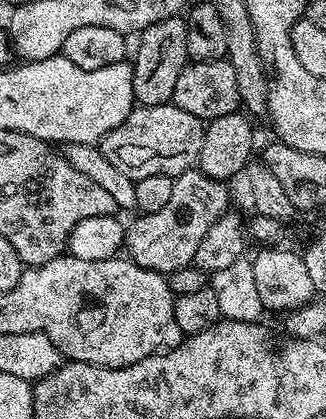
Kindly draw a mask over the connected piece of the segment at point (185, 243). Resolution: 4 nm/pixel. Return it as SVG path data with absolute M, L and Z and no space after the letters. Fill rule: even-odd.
M196 166L181 172L174 179L171 199L159 210L138 215L138 220L126 227L123 248L128 259L162 274L183 270L192 264L195 250L199 250L199 242L203 242L207 230L230 211L229 187L226 181L211 178Z

